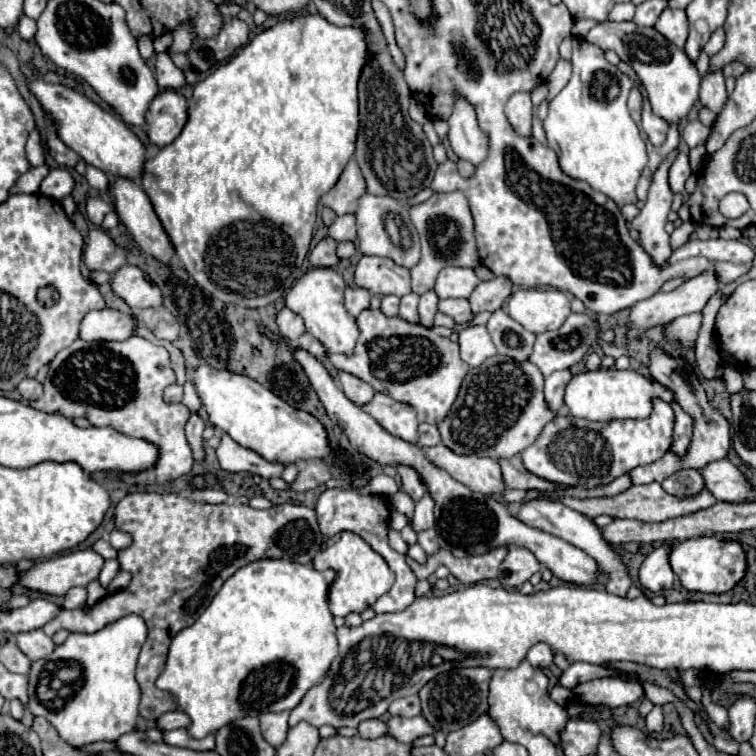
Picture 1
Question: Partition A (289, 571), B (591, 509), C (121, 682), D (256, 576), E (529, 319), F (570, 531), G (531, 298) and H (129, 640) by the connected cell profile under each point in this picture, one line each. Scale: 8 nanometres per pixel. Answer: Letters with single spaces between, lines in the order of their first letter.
A D
B
C H
E G
F

